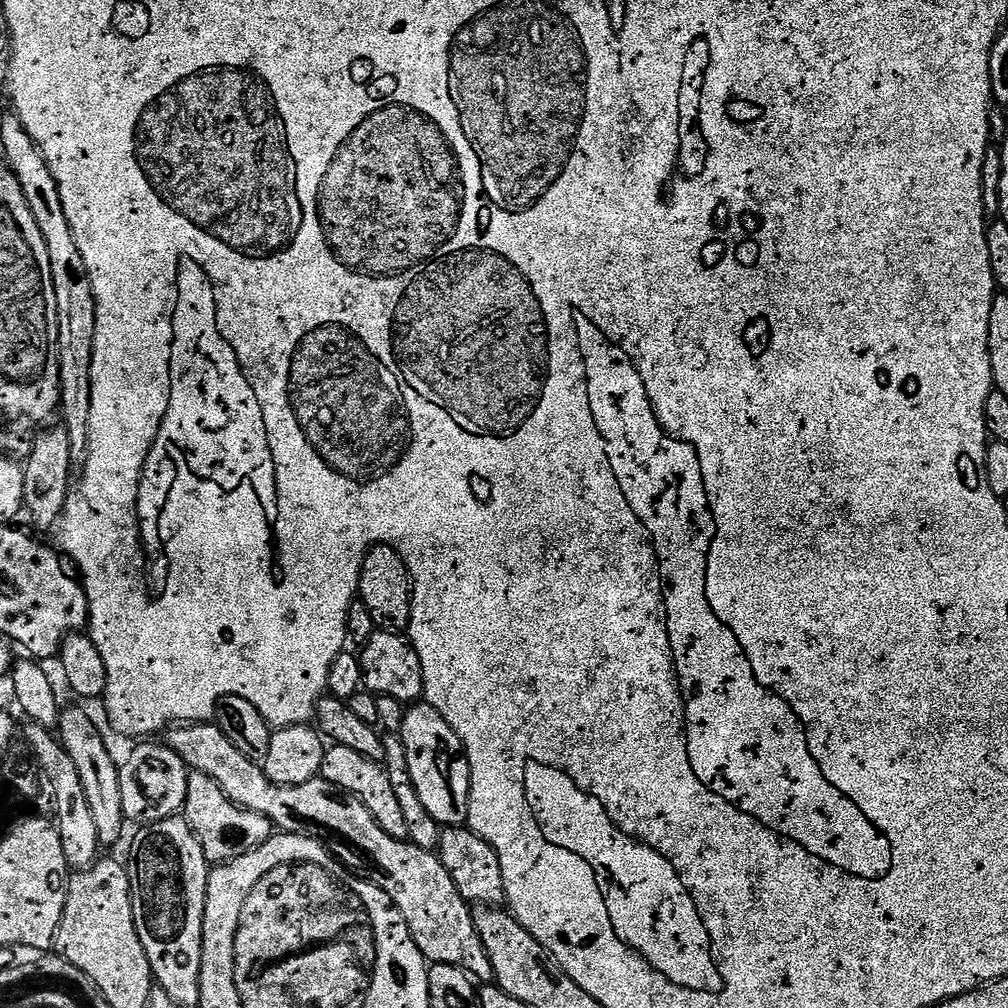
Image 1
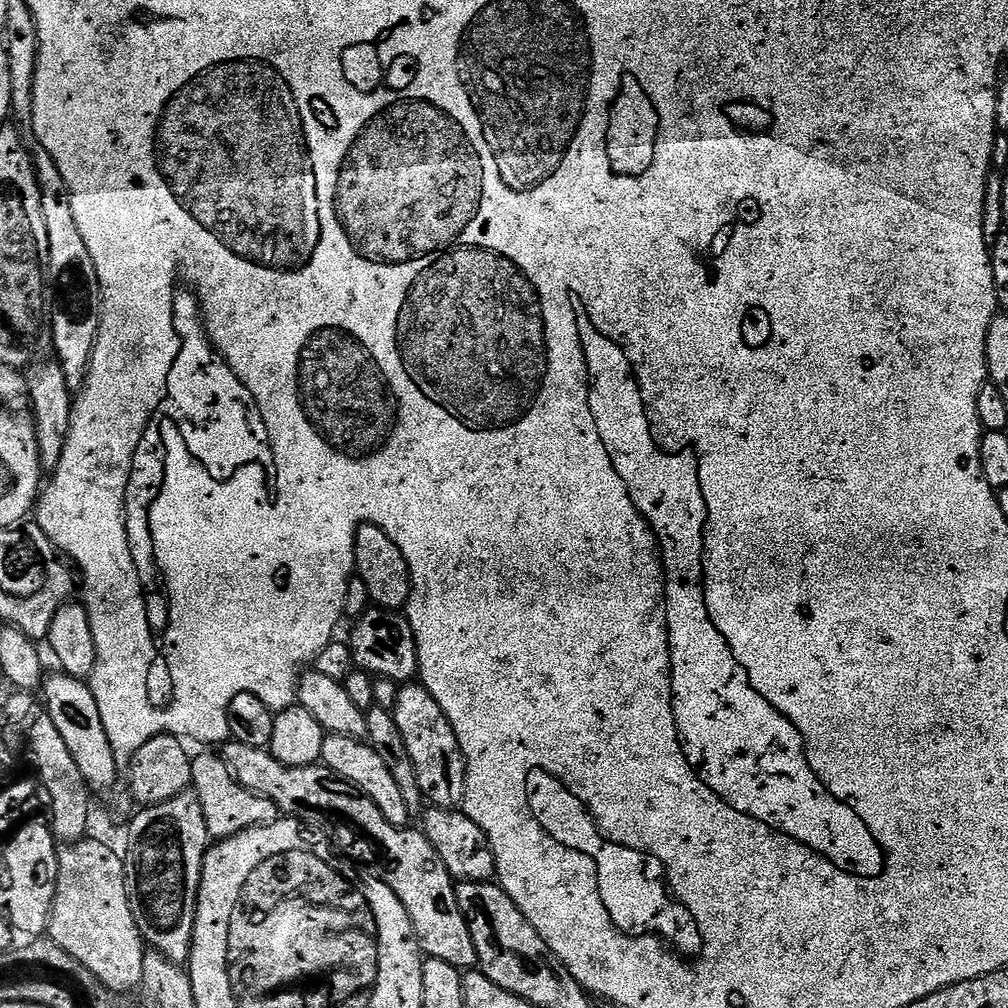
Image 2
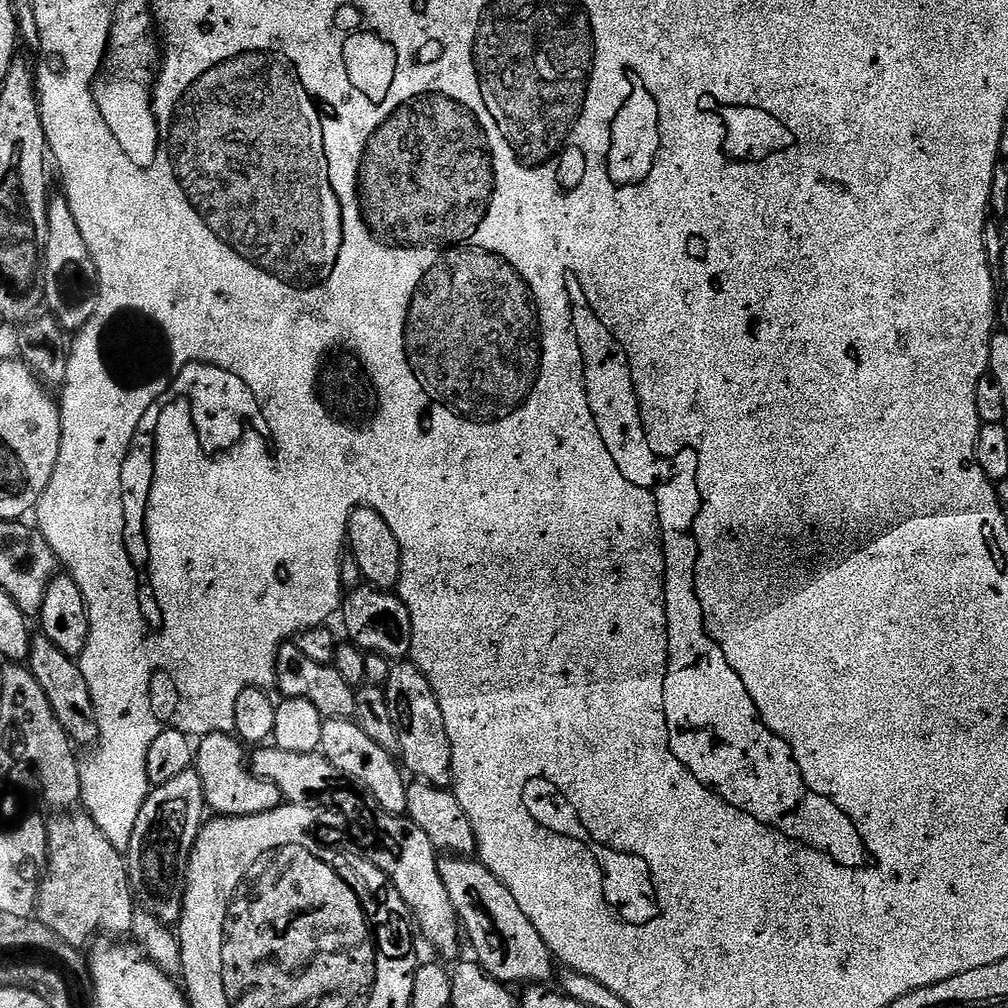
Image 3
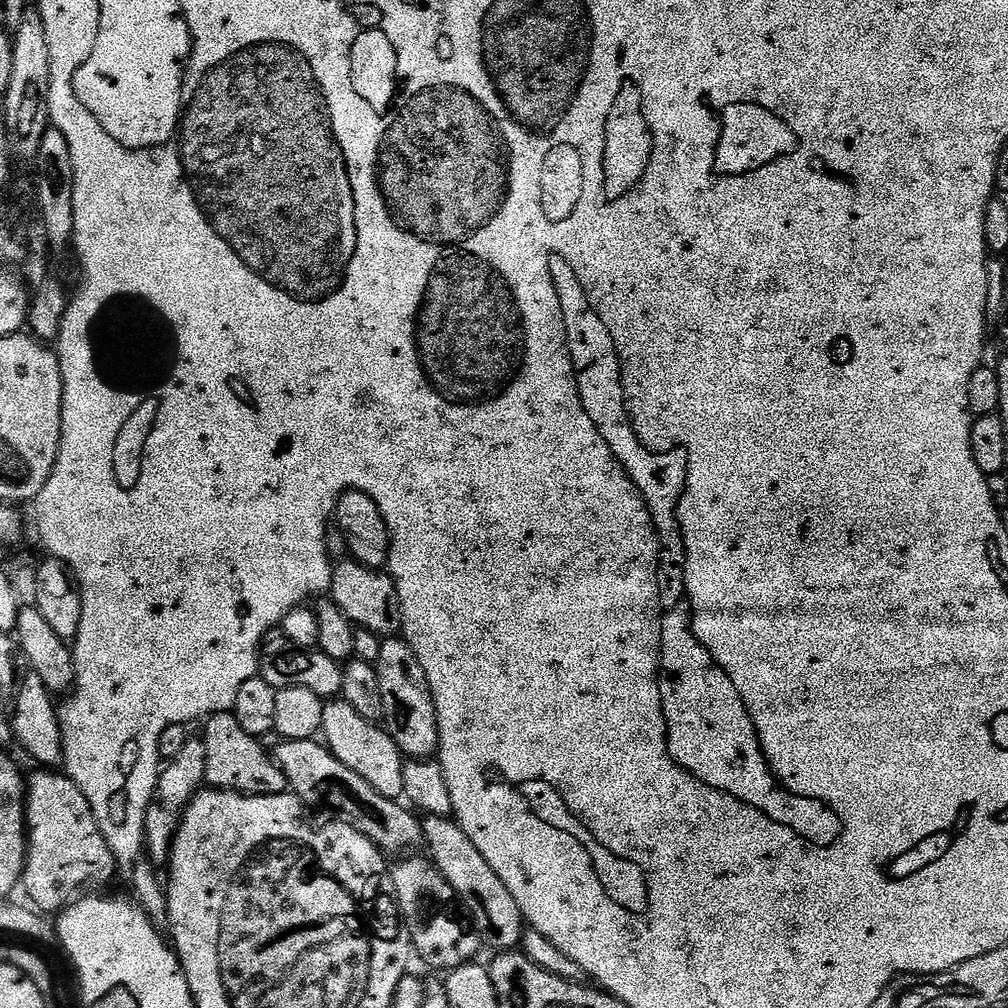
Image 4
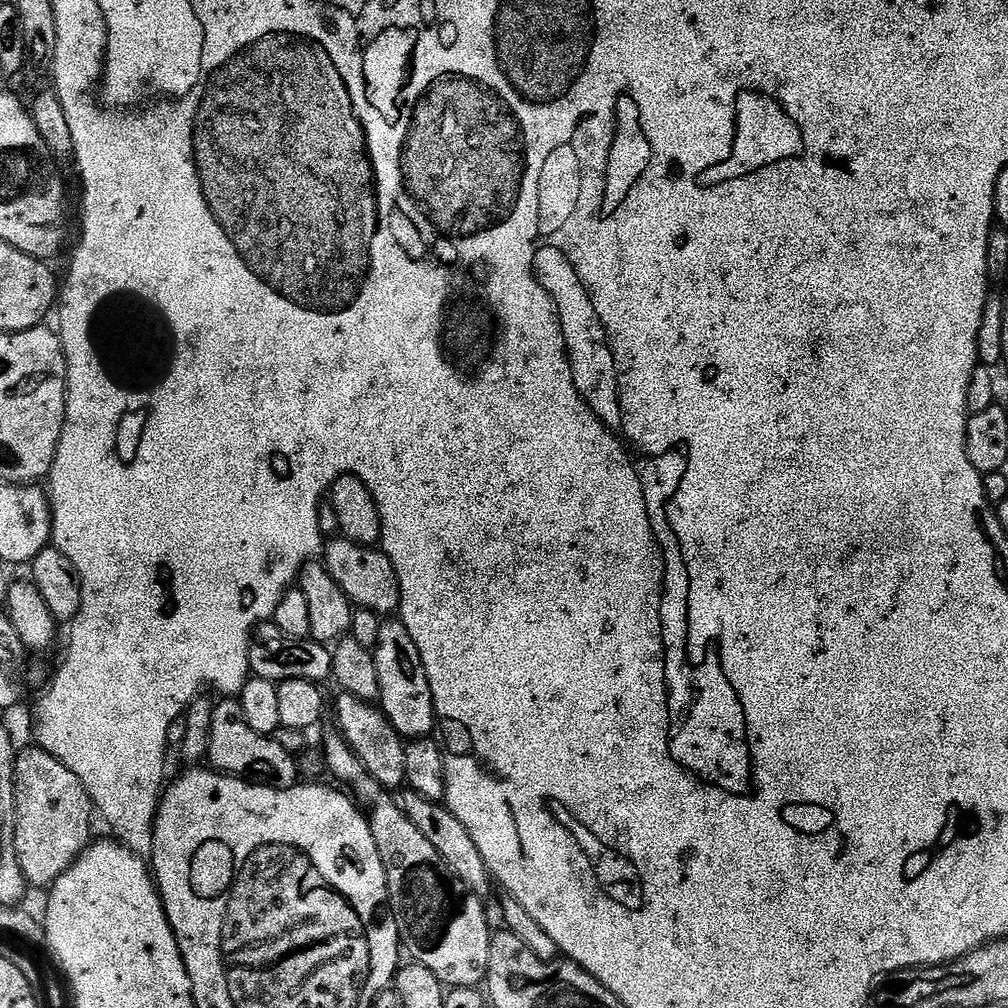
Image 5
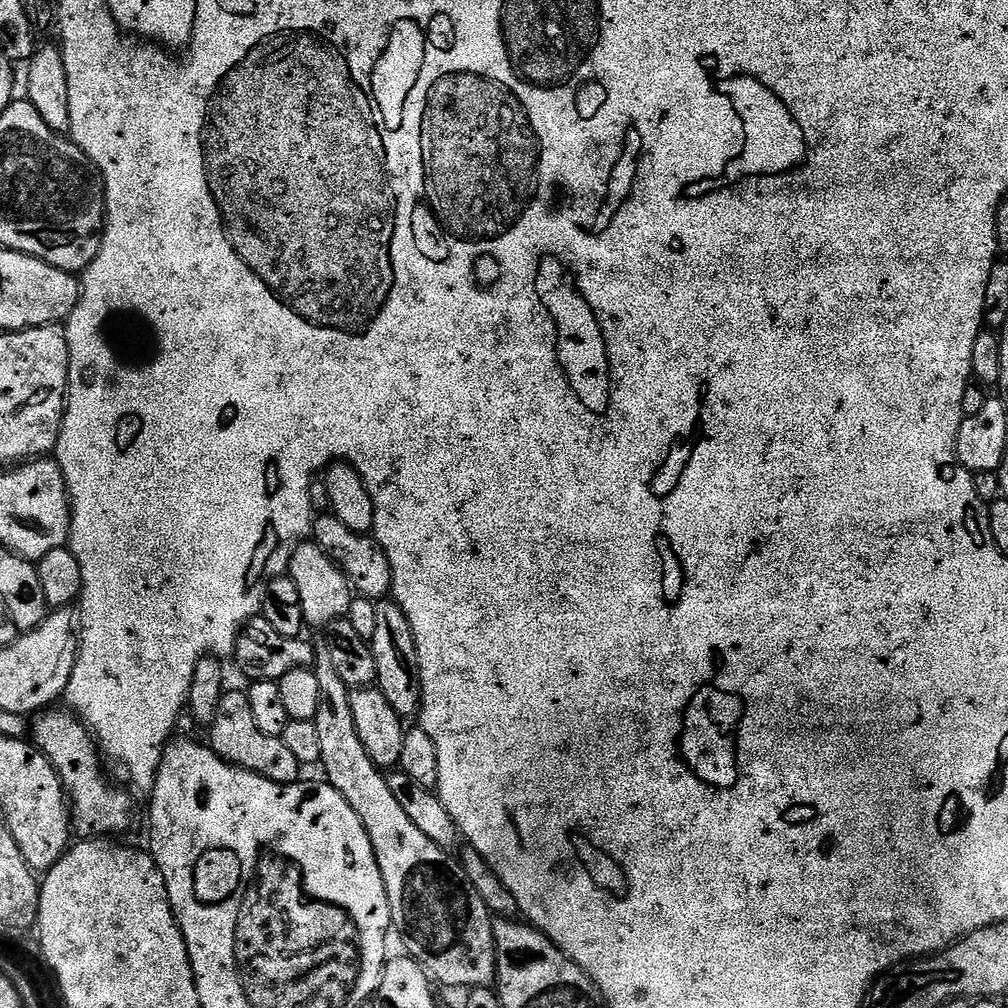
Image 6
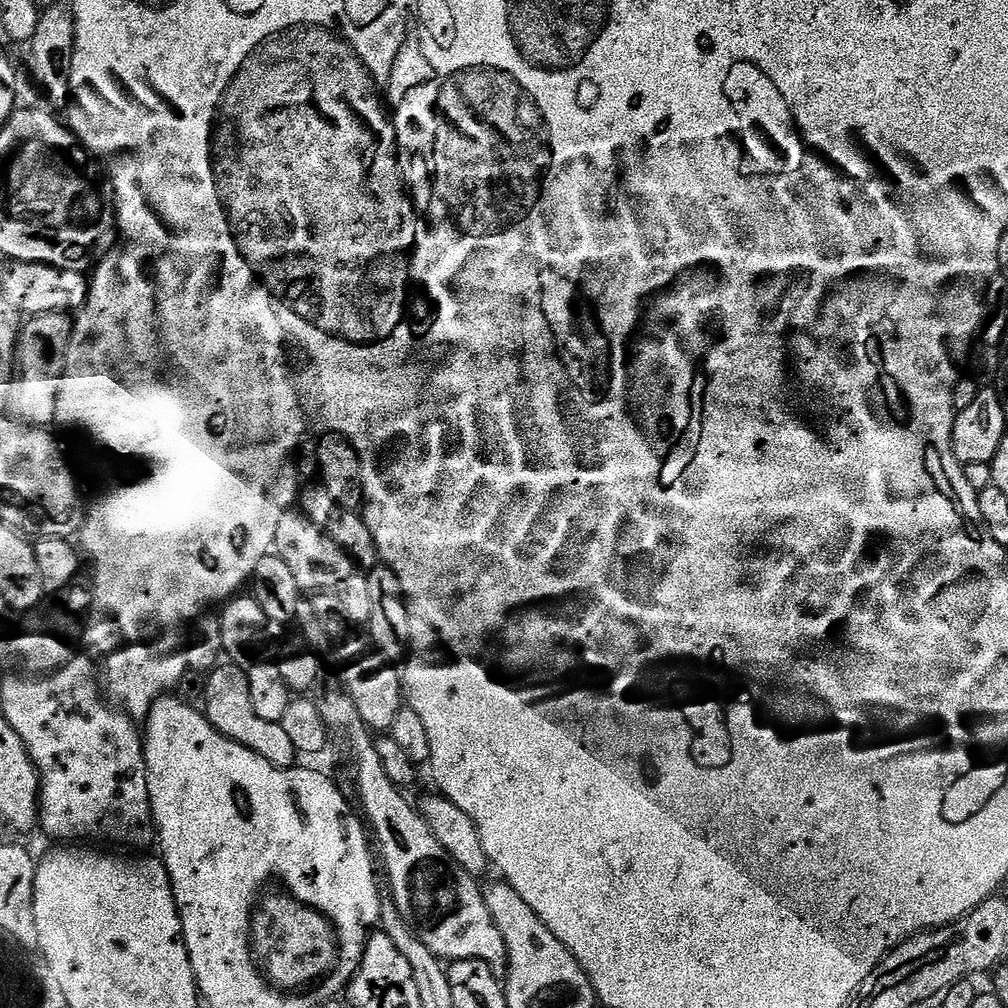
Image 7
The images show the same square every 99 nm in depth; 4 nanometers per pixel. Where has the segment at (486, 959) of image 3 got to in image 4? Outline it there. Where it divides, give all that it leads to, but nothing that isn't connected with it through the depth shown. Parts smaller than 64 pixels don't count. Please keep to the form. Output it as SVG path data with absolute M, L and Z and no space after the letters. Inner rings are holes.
M424 816L423 847L428 848L427 859L435 864L442 878L446 878L448 887L454 890L457 901L462 905L467 917L480 933L481 941L497 953L511 952L521 947L526 931L526 921L514 902L514 894L506 890L506 882L490 870L490 862L482 858L478 846L466 838L464 831L455 819L445 816Z

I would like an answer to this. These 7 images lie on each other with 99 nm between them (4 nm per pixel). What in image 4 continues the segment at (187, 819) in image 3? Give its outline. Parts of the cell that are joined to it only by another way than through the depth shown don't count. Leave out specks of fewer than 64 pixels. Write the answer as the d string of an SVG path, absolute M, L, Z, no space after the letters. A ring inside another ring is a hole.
M189 738L180 755L163 765L152 801L146 810L146 822L144 823L144 842L148 859L153 865L164 866L171 860L172 840L180 828L184 812L188 809L188 803L193 800L197 792L205 787L205 774L206 746L203 739L200 738L196 740Z

